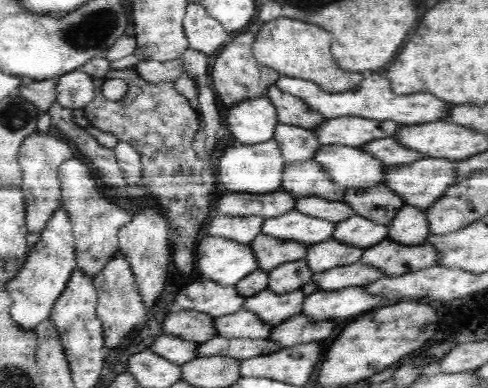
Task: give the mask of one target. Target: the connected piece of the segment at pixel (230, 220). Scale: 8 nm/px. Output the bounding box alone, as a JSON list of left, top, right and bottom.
[207,215,264,244]

